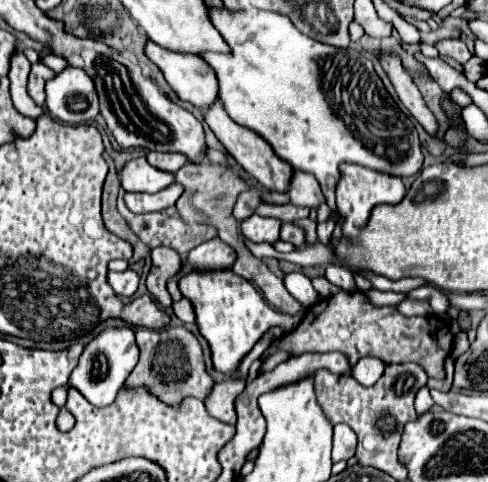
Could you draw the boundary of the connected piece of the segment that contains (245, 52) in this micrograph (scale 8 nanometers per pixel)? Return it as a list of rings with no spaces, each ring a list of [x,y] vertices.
[[[209,8],[211,24],[219,30],[223,40],[229,44],[229,54],[205,52],[203,60],[213,68],[219,80],[219,100],[225,112],[237,124],[251,128],[263,140],[271,144],[275,154],[289,162],[293,168],[311,172],[327,198],[327,205],[334,215],[317,224],[317,238],[321,244],[329,244],[338,215],[335,184],[339,178],[339,164],[353,162],[393,176],[413,176],[421,170],[423,154],[417,130],[413,122],[399,110],[391,94],[385,90],[381,78],[377,76],[373,62],[365,58],[355,48],[335,48],[317,42],[301,34],[287,16],[263,10],[241,10],[231,12],[223,8]]]

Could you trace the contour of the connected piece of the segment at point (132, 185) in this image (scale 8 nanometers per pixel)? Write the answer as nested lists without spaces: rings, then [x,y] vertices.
[[[143,156],[125,162],[123,170],[119,172],[119,182],[125,192],[159,192],[173,182],[169,172],[161,172],[153,168]]]

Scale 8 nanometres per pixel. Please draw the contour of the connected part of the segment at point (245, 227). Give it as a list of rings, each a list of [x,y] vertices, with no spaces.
[[[249,216],[247,220],[241,222],[241,234],[249,238],[251,242],[269,242],[275,244],[279,240],[279,228],[281,220],[275,218],[263,218],[263,216]]]

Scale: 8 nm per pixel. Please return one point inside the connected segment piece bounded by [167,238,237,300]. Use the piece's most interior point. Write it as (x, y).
(214, 255)

